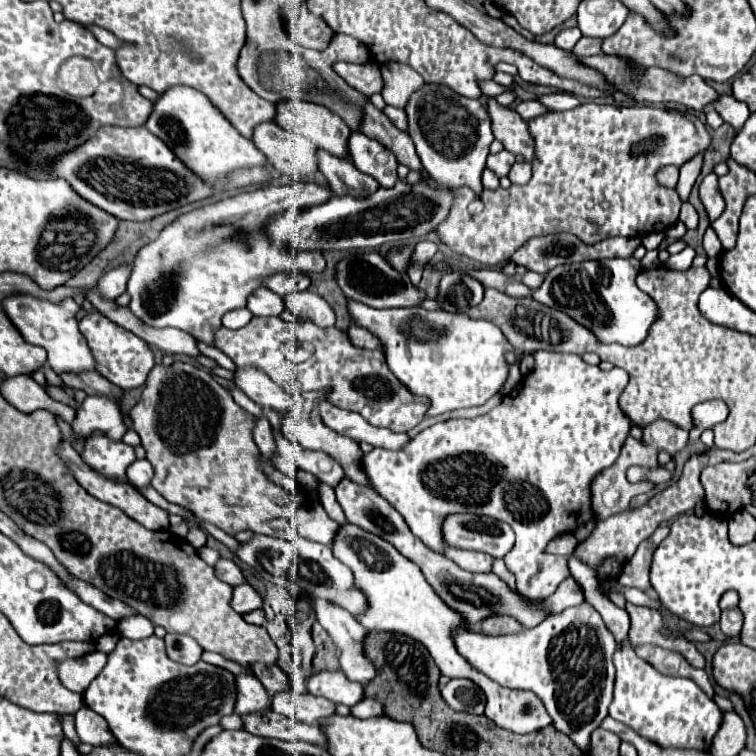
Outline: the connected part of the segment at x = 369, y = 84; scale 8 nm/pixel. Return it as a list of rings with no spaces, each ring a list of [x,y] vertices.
[[[336,62],[334,70],[360,92],[366,92],[368,96],[380,94],[384,88],[384,80],[380,76],[380,68],[376,64],[348,64],[348,62]]]

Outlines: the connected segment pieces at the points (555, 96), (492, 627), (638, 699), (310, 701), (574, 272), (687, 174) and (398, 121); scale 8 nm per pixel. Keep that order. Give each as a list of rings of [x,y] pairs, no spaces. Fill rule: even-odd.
[[[565,92],[544,94],[544,96],[538,96],[536,100],[552,111],[570,110],[580,104],[575,96]]]
[[[490,616],[490,620],[482,620],[482,634],[484,636],[506,636],[522,632],[524,628],[510,616]]]
[[[618,648],[614,652],[614,666],[616,666],[616,688],[614,688],[614,700],[610,704],[610,716],[614,720],[630,726],[642,738],[662,748],[680,748],[680,750],[698,750],[698,752],[710,750],[712,738],[720,730],[724,714],[716,706],[716,702],[708,698],[694,680],[660,674],[652,664],[638,658],[632,648]]]
[[[304,694],[296,708],[296,718],[314,726],[322,726],[320,720],[334,716],[334,714],[336,714],[336,704],[332,704],[326,698],[312,696],[312,694]]]
[[[590,260],[580,264],[564,264],[550,270],[544,284],[534,290],[534,298],[554,310],[568,314],[572,320],[588,328],[602,344],[638,346],[646,340],[650,326],[658,320],[660,310],[656,302],[642,290],[636,288],[636,276],[640,262],[630,260]]]
[[[696,154],[694,158],[690,158],[688,162],[684,162],[680,166],[680,180],[676,184],[676,192],[678,192],[682,202],[688,200],[688,194],[690,194],[696,178],[700,174],[700,168],[702,168],[702,154]]]
[[[386,106],[384,108],[384,114],[390,118],[390,122],[400,128],[400,130],[406,130],[408,128],[408,120],[406,120],[406,112],[400,110],[400,108],[394,108],[394,106]]]

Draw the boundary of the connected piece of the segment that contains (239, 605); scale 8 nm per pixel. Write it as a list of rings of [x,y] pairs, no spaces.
[[[242,584],[242,586],[234,588],[232,608],[238,614],[246,614],[246,612],[252,612],[252,610],[258,610],[258,608],[262,608],[262,604],[264,602],[262,602],[260,594],[250,584]]]

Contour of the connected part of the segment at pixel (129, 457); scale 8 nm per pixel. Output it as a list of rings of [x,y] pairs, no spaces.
[[[96,436],[86,440],[82,458],[108,478],[126,480],[126,468],[136,460],[134,448],[124,442],[112,442],[106,436]]]

